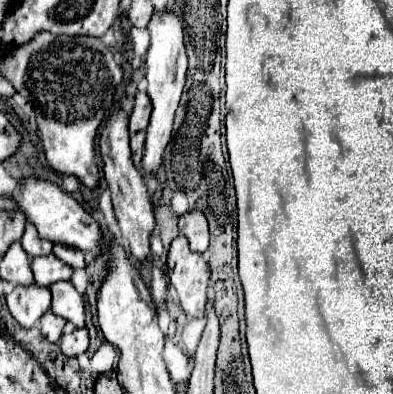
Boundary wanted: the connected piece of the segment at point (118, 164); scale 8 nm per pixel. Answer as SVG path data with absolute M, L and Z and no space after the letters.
M117 111L109 117L109 121L107 121L107 125L103 127L103 133L101 133L99 151L101 151L101 159L103 159L103 173L105 173L105 179L107 179L109 189L111 189L117 223L121 227L123 237L129 243L129 251L143 263L151 255L149 241L151 241L151 233L153 233L157 223L155 223L155 217L153 217L153 205L151 205L147 187L143 183L143 175L133 165L133 159L131 159L127 117L125 117L123 111Z

